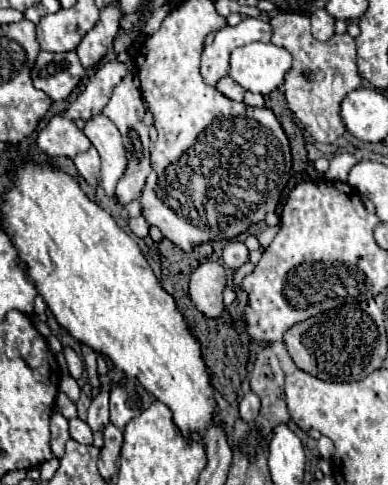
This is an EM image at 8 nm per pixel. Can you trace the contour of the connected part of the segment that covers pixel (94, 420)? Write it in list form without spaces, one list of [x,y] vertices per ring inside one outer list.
[[[101,389],[101,393],[91,401],[86,422],[93,431],[101,431],[105,423],[109,423],[109,391],[107,389]]]

